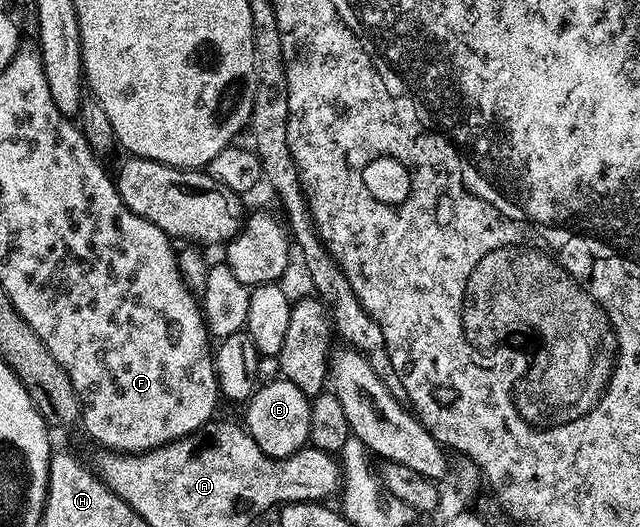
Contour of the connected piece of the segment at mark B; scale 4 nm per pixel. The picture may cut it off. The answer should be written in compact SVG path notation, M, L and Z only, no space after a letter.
M275 377L263 382L245 404L245 430L268 457L286 458L307 446L310 437L311 400L292 381Z

